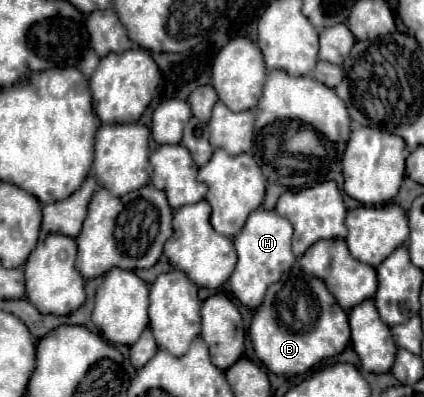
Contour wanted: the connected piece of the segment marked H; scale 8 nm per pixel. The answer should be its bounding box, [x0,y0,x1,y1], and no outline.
[229,208,297,310]

